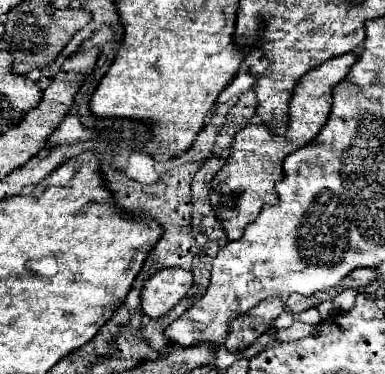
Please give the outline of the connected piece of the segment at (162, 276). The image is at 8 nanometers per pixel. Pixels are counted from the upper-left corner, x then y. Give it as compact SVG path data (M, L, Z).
M180 267L156 271L142 289L142 309L148 317L162 317L168 313L192 287L192 273Z

